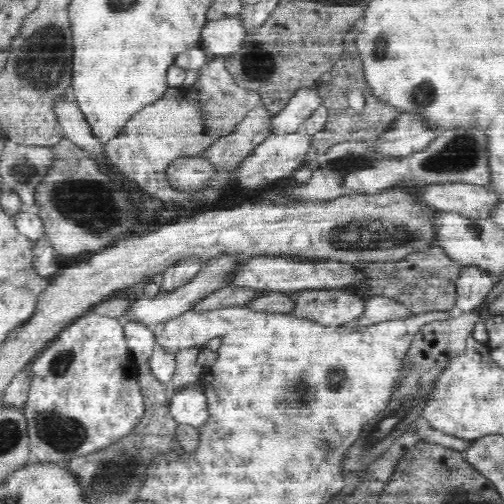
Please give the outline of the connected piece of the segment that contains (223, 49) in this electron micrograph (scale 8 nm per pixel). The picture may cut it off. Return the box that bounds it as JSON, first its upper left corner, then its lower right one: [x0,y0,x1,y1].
[199,17,248,57]

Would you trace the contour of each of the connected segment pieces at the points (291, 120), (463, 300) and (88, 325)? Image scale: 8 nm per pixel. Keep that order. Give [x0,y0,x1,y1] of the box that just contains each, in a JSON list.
[[273,86,321,133],[455,268,495,313],[23,310,145,462]]

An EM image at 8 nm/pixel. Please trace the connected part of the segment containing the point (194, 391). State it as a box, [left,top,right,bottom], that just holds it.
[168,382,208,427]

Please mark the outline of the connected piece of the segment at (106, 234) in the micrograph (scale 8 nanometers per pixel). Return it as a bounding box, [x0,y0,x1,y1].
[34,138,134,258]

